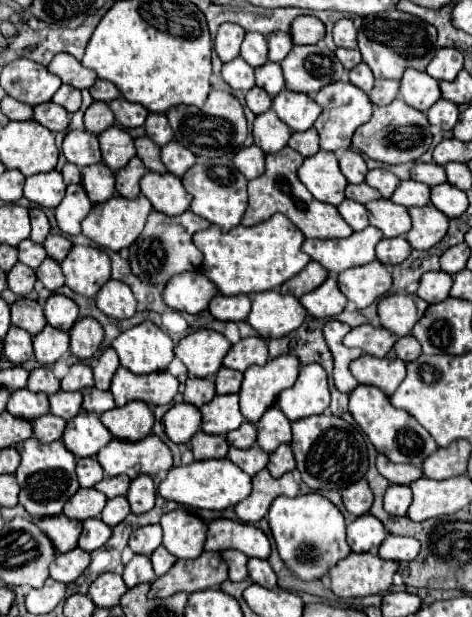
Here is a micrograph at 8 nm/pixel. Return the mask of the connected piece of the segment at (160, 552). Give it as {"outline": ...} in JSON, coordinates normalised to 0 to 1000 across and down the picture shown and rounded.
{"outline":[[[343,883],[326,893],[326,900],[322,900],[318,906],[322,906],[322,916],[326,916],[326,929],[331,929],[335,935],[347,932],[347,929],[373,912],[373,903],[360,900]]]}

